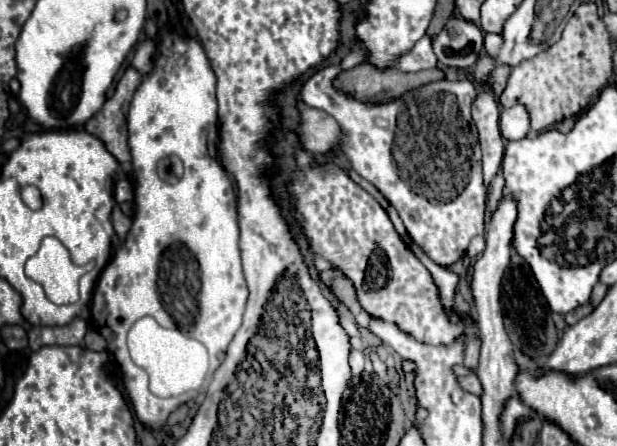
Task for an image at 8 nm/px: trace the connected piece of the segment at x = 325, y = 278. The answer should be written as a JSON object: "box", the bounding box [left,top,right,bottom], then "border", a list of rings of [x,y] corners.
{"box":[319,269,361,313],"border":[[[327,269],[327,271],[319,271],[319,281],[323,285],[327,285],[331,289],[331,293],[343,303],[347,305],[347,309],[351,313],[359,313],[361,307],[357,305],[357,299],[355,299],[355,293],[353,293],[353,285],[349,285],[349,279],[339,273],[337,269]]]}

